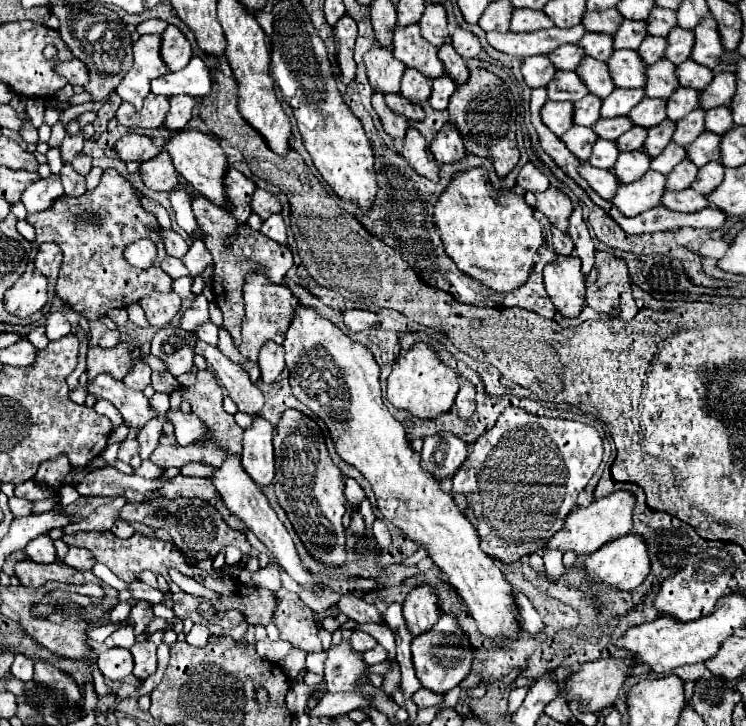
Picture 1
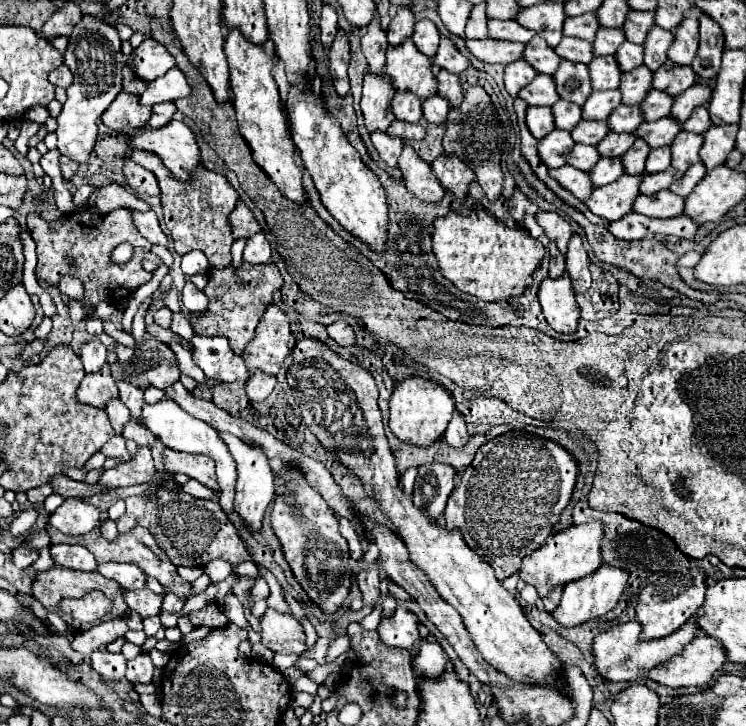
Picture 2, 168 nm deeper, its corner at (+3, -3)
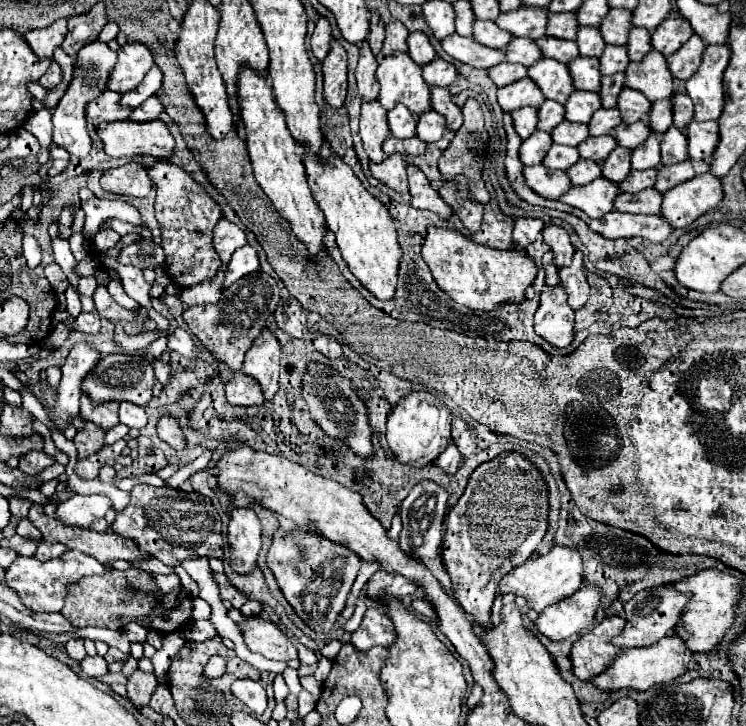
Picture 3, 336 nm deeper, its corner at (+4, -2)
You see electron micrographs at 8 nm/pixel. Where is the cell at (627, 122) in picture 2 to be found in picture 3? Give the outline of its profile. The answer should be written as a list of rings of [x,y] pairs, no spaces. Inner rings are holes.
[[[601,108],[593,114],[593,118],[589,122],[589,132],[591,132],[591,136],[603,136],[603,134],[615,130],[621,122],[623,122],[623,118],[619,116],[617,108],[613,108],[613,110]]]

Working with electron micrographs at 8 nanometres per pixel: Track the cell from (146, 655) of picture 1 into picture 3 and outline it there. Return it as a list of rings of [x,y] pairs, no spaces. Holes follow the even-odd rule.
[[[137,668],[129,676],[129,682],[127,682],[127,698],[133,702],[135,708],[143,708],[149,704],[149,698],[151,698],[151,692],[155,690],[155,686],[157,686],[155,674],[149,674],[149,672],[143,672]]]

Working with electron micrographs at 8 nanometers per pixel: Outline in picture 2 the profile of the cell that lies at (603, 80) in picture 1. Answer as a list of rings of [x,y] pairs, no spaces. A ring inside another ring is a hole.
[[[562,61],[556,73],[552,75],[556,83],[556,91],[560,99],[572,101],[576,105],[584,105],[588,99],[588,93],[592,91],[590,81],[588,81],[588,67],[584,63],[572,63],[572,61]]]

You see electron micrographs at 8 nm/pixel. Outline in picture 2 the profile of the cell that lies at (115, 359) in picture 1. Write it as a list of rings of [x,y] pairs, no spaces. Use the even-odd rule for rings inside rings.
[[[106,363],[98,373],[86,375],[78,387],[78,401],[106,411],[106,403],[118,397],[116,381],[110,375],[110,365]]]

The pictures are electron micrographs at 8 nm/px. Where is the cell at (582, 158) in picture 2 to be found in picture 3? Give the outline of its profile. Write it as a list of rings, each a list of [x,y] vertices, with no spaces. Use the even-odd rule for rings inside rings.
[[[553,144],[553,148],[547,152],[543,164],[545,164],[547,168],[567,170],[567,168],[571,168],[571,164],[575,164],[579,158],[581,158],[581,156],[579,156],[579,150],[577,150],[577,148]]]

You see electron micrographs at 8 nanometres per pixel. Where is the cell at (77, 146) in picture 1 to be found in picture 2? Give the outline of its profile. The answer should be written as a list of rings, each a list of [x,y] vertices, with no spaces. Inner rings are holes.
[[[82,17],[82,21],[76,25],[68,41],[64,63],[70,67],[74,81],[66,89],[68,99],[62,105],[62,113],[56,119],[58,121],[58,129],[56,129],[58,151],[78,163],[84,163],[88,161],[94,149],[100,115],[104,113],[104,109],[108,109],[108,105],[122,91],[122,69],[126,65],[126,57],[120,51],[118,31],[104,19]]]

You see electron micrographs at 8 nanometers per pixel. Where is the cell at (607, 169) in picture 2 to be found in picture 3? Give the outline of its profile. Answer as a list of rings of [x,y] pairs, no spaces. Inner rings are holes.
[[[579,160],[577,164],[573,164],[567,170],[567,174],[575,186],[583,186],[583,184],[589,184],[591,180],[603,176],[603,170],[601,170],[601,164],[595,164],[593,160]]]

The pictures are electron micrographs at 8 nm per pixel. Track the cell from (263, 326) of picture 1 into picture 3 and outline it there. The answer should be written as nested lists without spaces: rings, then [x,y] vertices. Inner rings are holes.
[[[263,328],[257,340],[253,340],[249,352],[245,354],[243,372],[259,380],[265,400],[271,400],[279,388],[279,358],[281,344],[275,338],[275,332]]]

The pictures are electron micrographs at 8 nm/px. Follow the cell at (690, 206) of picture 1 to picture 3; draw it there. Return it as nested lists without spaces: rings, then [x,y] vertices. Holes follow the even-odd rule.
[[[647,188],[639,194],[621,192],[615,200],[615,210],[631,212],[631,214],[659,214],[663,194],[655,192],[655,188]]]

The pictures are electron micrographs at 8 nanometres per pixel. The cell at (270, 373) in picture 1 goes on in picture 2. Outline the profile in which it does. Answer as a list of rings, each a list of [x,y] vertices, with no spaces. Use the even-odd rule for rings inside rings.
[[[252,371],[250,379],[246,381],[246,395],[250,401],[264,401],[272,393],[274,385],[276,385],[274,377],[268,377],[266,373],[260,371]]]

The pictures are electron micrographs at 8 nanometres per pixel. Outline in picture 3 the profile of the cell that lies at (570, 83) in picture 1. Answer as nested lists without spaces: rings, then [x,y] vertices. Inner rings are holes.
[[[523,78],[519,82],[513,82],[511,86],[499,88],[497,98],[499,98],[499,106],[505,112],[513,112],[523,106],[539,108],[539,104],[545,102],[543,92],[539,92],[539,86],[531,78]]]

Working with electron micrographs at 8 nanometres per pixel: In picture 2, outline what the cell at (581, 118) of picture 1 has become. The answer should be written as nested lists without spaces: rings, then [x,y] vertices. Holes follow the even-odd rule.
[[[556,101],[552,105],[552,115],[554,115],[554,125],[558,129],[570,131],[580,121],[580,107],[568,101]]]

